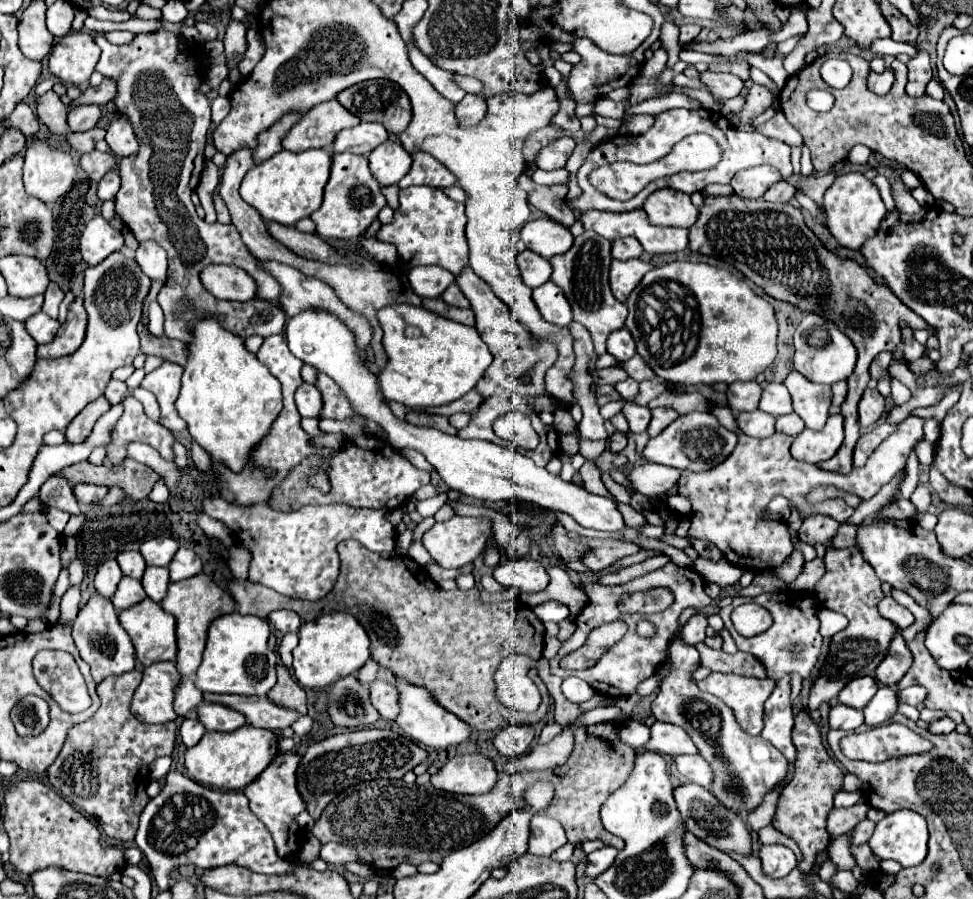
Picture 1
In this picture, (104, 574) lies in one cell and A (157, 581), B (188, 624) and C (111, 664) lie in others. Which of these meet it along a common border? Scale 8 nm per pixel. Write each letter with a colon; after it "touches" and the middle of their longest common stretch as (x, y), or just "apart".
A: apart
B: apart
C: touches (103, 595)

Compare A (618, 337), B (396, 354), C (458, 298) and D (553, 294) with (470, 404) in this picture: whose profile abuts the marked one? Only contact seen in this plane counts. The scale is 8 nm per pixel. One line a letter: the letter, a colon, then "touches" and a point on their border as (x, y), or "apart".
A: apart
B: touches (447, 403)
C: apart
D: apart

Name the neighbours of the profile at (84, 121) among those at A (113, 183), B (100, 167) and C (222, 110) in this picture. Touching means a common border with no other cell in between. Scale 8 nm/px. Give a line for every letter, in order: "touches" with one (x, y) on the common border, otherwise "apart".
A: apart
B: apart
C: apart

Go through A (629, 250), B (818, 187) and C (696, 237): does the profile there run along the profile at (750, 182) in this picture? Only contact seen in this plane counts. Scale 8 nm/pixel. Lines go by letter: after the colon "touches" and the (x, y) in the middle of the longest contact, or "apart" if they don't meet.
A: apart
B: apart
C: touches (746, 198)

